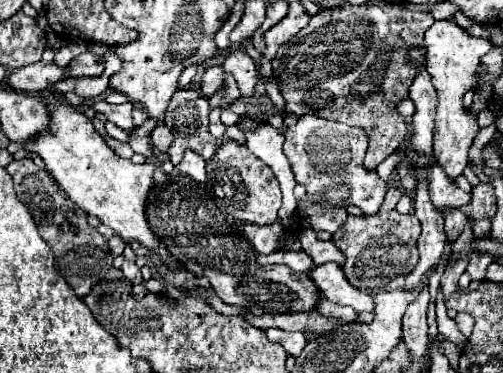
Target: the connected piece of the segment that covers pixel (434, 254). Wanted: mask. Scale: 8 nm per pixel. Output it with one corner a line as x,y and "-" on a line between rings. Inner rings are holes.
415,169
419,177
419,187
415,193
415,215
421,221
421,235
417,241
419,249
419,263
417,267
407,275
407,283
403,289
417,289
421,285
421,277
441,261
441,251
445,247
445,227
443,227
443,215
433,207
427,191
427,179
425,169

